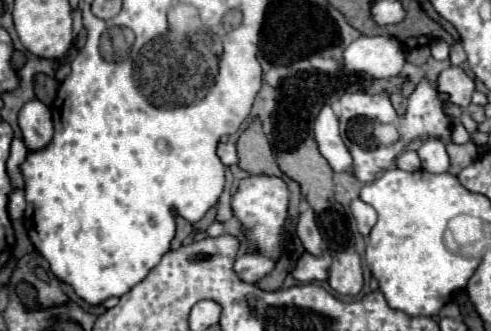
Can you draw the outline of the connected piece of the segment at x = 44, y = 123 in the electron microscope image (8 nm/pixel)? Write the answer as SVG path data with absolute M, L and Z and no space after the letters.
M32 99L22 105L22 109L18 113L18 125L22 129L26 147L32 151L46 147L54 133L50 109L38 99Z

